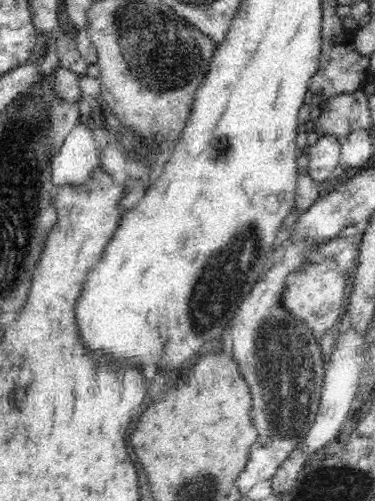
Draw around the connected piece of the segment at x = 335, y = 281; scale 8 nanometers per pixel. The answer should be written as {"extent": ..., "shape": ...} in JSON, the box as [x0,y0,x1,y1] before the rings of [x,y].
{"extent":[282,259,347,340],"shape":[[[323,259],[317,265],[309,264],[301,271],[290,273],[285,278],[285,287],[282,293],[282,306],[297,320],[303,321],[313,337],[318,340],[323,337],[333,325],[343,321],[343,295],[347,287],[347,275],[339,275],[335,269],[333,259]]]}

